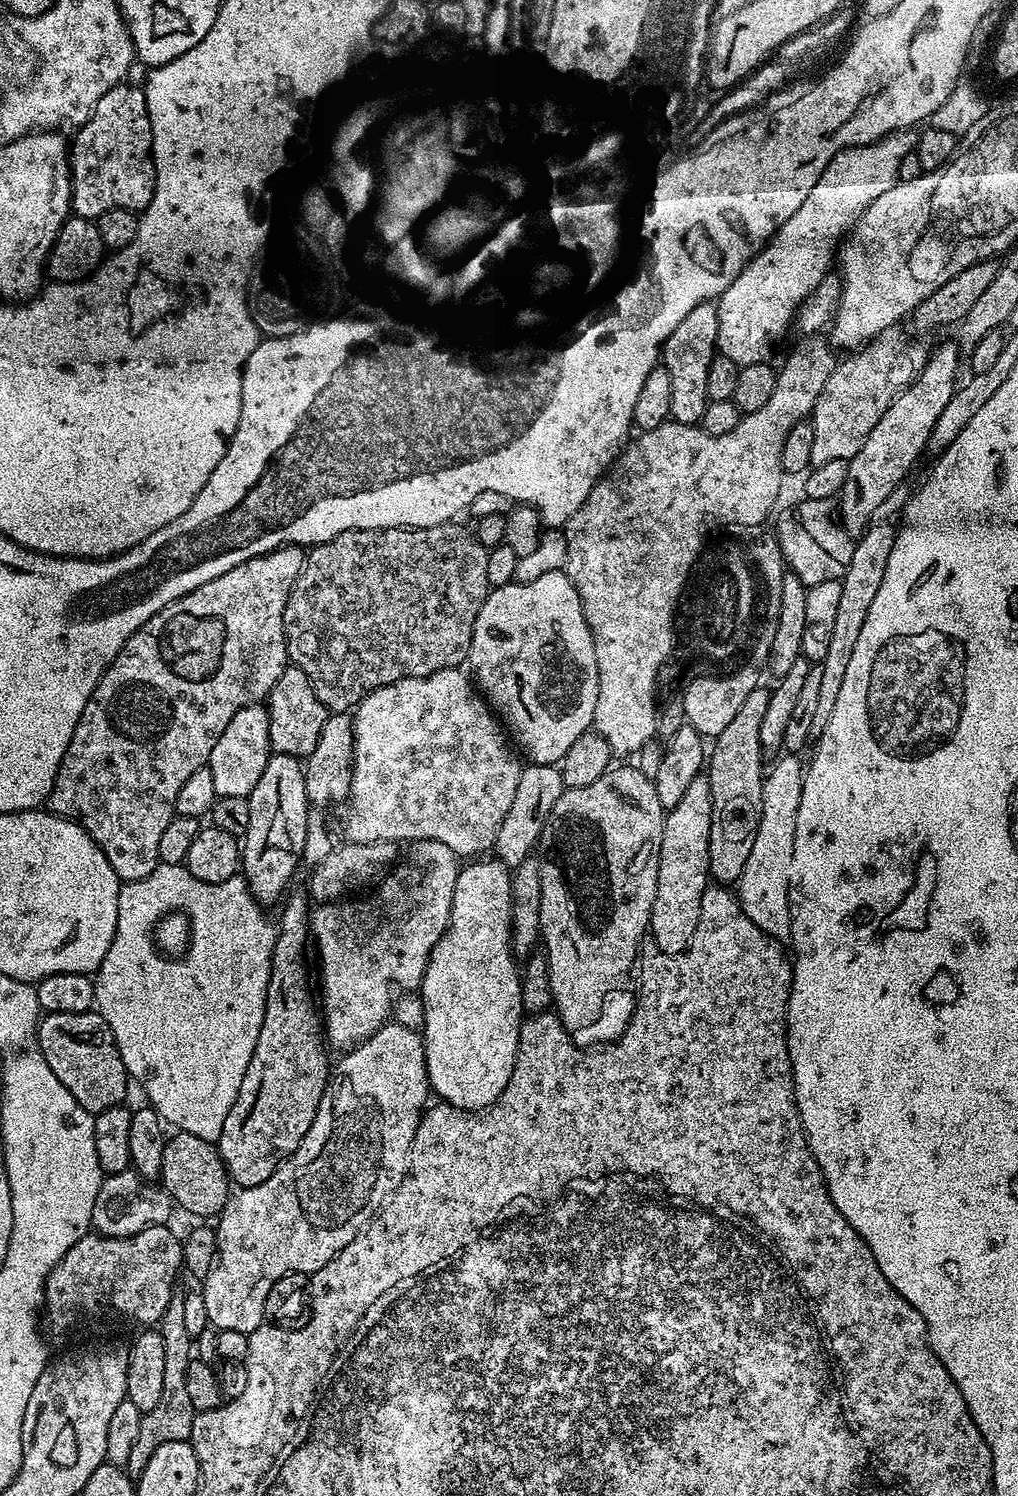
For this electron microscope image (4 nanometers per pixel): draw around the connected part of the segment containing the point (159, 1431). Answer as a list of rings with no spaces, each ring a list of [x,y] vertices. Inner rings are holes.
[[[172,1295],[158,1325],[158,1331],[162,1334],[162,1343],[166,1350],[162,1399],[154,1405],[154,1410],[145,1412],[142,1418],[142,1430],[138,1430],[134,1451],[130,1454],[126,1465],[128,1475],[133,1478],[139,1478],[142,1470],[146,1470],[146,1462],[150,1462],[150,1454],[154,1454],[154,1450],[158,1450],[158,1446],[162,1446],[162,1442],[191,1441],[192,1439],[197,1411],[194,1406],[190,1406],[190,1393],[186,1390],[186,1366],[190,1366],[190,1362],[194,1358],[194,1352],[192,1352],[194,1338],[186,1331],[184,1325],[183,1301],[183,1295]]]

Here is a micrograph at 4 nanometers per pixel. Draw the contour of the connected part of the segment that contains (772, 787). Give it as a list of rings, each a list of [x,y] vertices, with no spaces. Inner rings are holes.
[[[784,754],[775,761],[777,764],[773,768],[771,765],[767,769],[762,786],[762,818],[758,822],[758,834],[754,834],[754,847],[750,850],[750,858],[746,858],[746,866],[738,881],[738,899],[746,918],[750,918],[750,922],[754,922],[754,926],[758,926],[758,930],[770,934],[770,938],[781,942],[791,941],[792,938],[790,906],[788,905],[788,879],[794,854],[794,830],[798,818],[798,802],[802,802],[802,786],[806,771],[802,760],[800,764],[800,759],[801,757],[796,754]]]

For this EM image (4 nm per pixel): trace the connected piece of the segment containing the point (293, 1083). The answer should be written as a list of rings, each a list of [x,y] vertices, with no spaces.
[[[296,892],[292,895],[289,893],[285,902],[276,924],[271,978],[267,984],[266,1010],[263,1011],[258,1046],[254,1046],[254,1058],[250,1058],[250,1066],[246,1066],[246,1078],[242,1078],[242,1090],[238,1090],[238,1098],[234,1098],[234,1106],[230,1106],[226,1122],[222,1122],[222,1134],[218,1141],[228,1179],[240,1188],[266,1182],[277,1166],[290,1154],[294,1154],[294,1150],[298,1150],[302,1138],[306,1138],[306,1130],[310,1130],[310,1122],[314,1122],[314,1114],[318,1114],[318,1106],[330,1075],[329,1049],[326,1047],[314,992],[310,990],[303,956],[310,940],[310,900],[304,892]]]

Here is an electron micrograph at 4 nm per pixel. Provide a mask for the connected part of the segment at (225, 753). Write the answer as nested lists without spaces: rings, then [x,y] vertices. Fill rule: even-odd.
[[[263,703],[248,704],[238,710],[234,718],[230,718],[230,726],[222,730],[222,738],[218,738],[218,742],[214,742],[214,750],[210,750],[206,767],[214,777],[217,797],[248,797],[254,786],[258,786],[258,778],[262,778],[262,770],[266,770],[266,762],[271,755],[273,751],[270,746],[270,718],[267,707]]]

